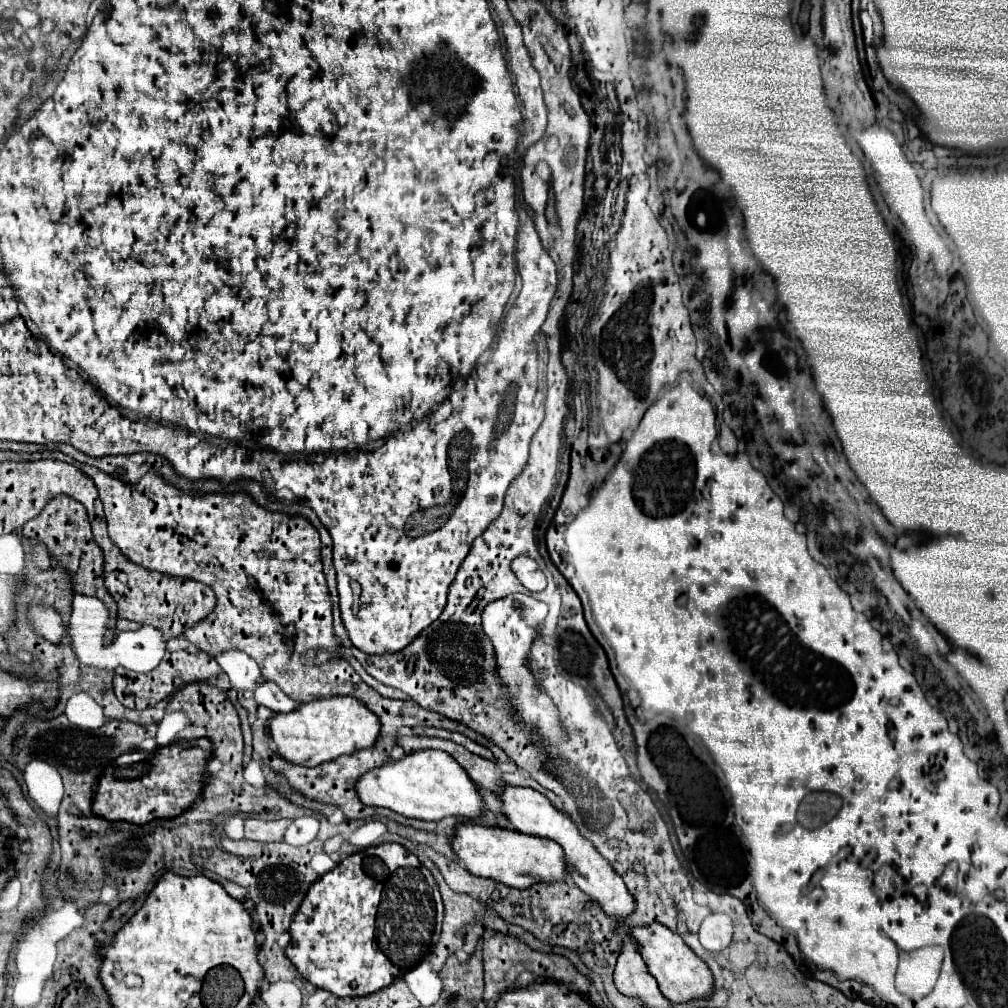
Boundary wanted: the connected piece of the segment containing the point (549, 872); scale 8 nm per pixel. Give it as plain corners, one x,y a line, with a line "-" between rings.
458,823
450,837
452,851
472,875
500,881
508,887
526,889
538,881
558,881
566,877
566,863
560,845
544,837
518,833
508,827
486,827
478,823

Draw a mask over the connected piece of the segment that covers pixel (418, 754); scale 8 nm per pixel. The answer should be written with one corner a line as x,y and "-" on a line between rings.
422,749
404,755
398,761
388,761
380,769
370,769
356,781
356,793
364,805
388,807
404,817
438,821
444,817
474,819
482,815
482,799
468,773
444,751

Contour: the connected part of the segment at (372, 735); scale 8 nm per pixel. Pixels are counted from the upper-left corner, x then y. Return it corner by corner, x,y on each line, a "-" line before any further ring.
330,697
314,699
310,703
298,705
292,713
272,715
270,719
270,739
276,745
276,755
296,765
320,765
342,755
350,755
360,749
370,749
376,743
380,731
378,717
354,697

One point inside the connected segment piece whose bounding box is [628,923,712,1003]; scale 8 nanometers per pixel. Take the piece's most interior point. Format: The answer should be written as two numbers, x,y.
681,976

